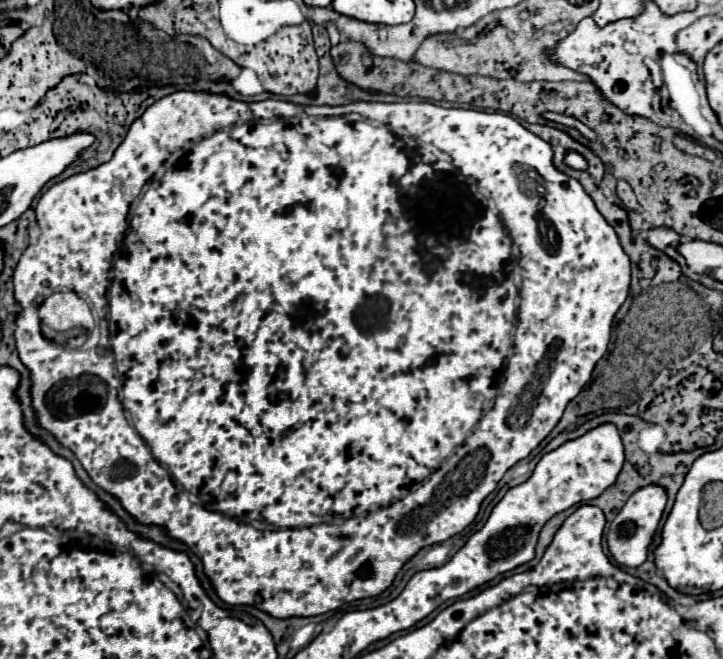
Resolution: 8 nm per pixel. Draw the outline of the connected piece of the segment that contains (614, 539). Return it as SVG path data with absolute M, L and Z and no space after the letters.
M657 484L643 486L631 494L631 498L621 508L617 518L611 522L609 532L607 532L607 546L619 564L641 566L647 560L647 552L649 552L649 546L657 532L665 504L667 504L667 492L663 486L657 486Z

